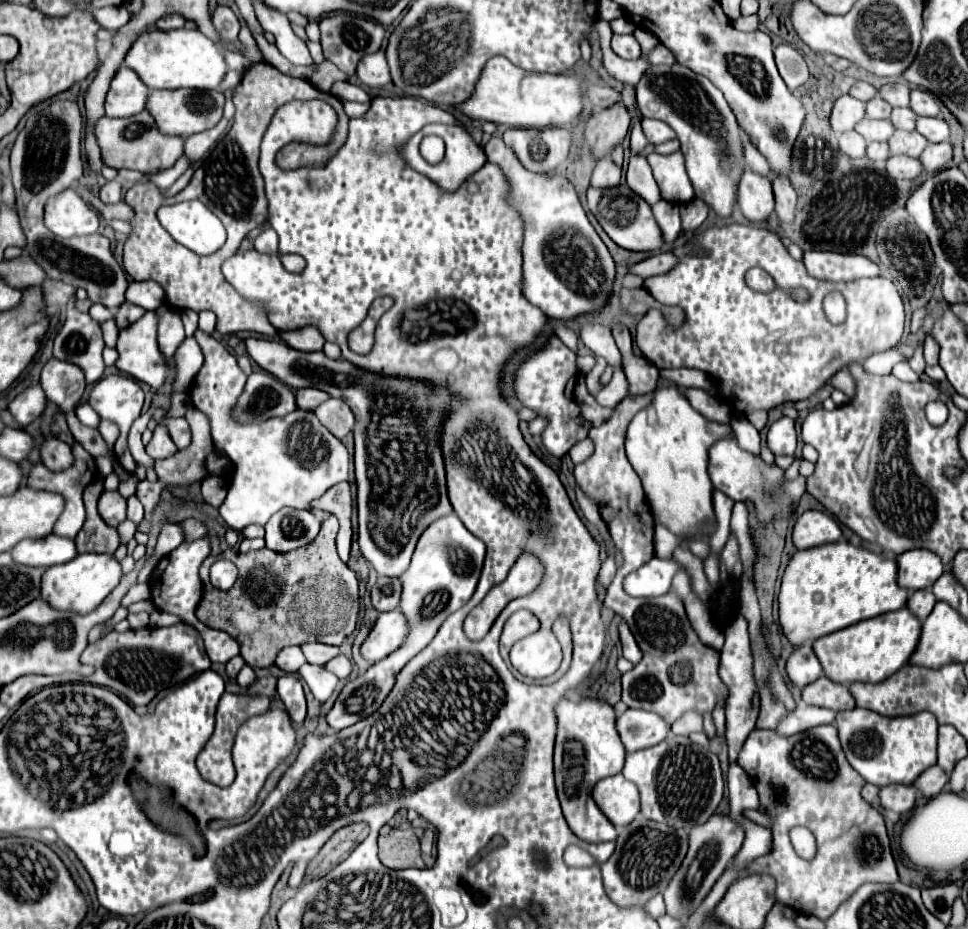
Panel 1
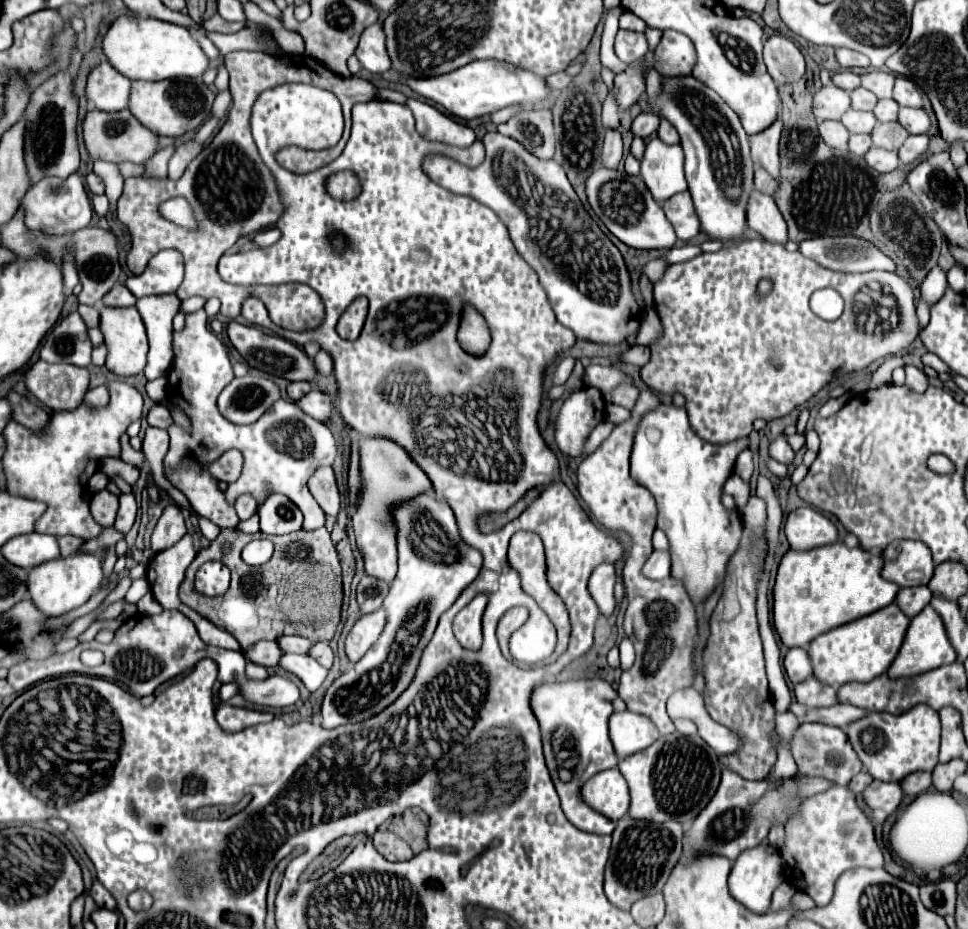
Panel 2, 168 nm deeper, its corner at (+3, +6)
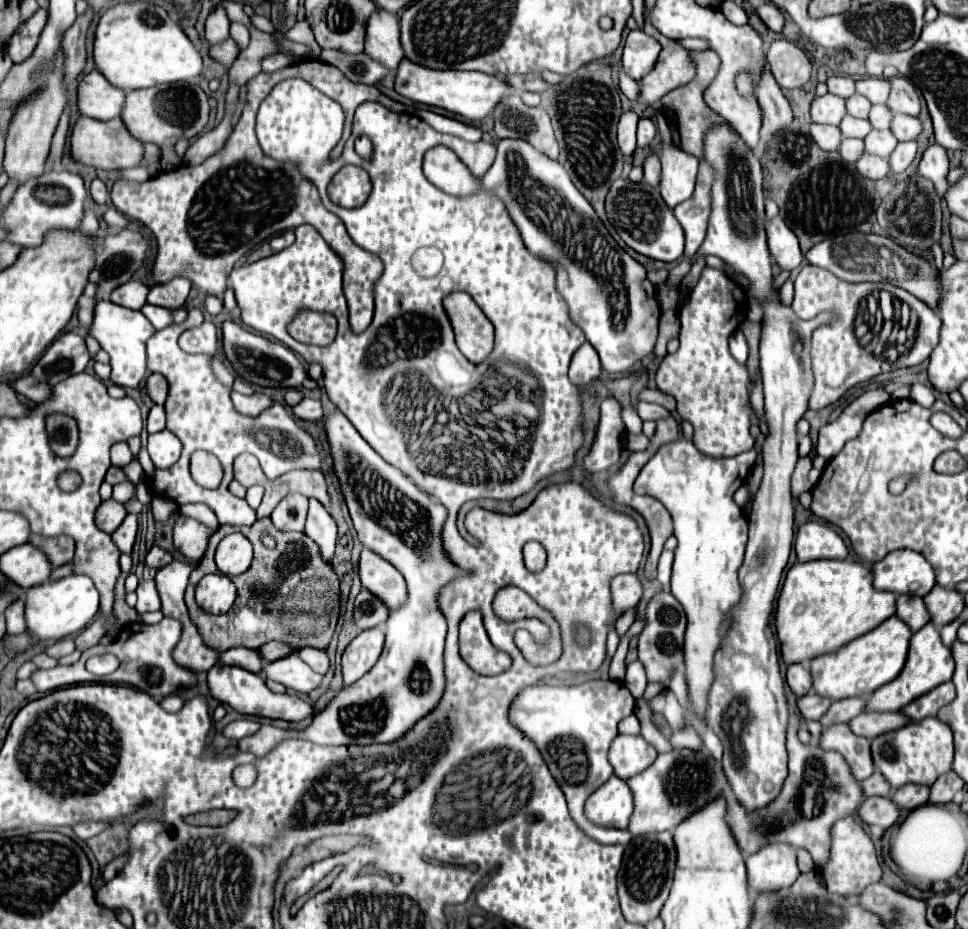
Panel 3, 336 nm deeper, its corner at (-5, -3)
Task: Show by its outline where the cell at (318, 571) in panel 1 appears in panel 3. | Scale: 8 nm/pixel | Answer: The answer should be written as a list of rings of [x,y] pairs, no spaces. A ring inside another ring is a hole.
[[[270,518],[256,520],[252,526],[220,526],[212,536],[208,550],[198,566],[194,566],[190,574],[190,584],[186,590],[186,604],[190,610],[190,618],[196,624],[204,644],[212,650],[228,650],[236,646],[244,648],[260,648],[266,642],[278,640],[286,642],[294,650],[304,646],[326,648],[332,640],[338,612],[340,612],[340,580],[334,574],[332,566],[320,560],[318,546],[302,532],[282,532],[272,526]],[[240,530],[254,544],[254,560],[244,574],[238,574],[236,588],[238,598],[234,606],[220,616],[208,614],[198,608],[194,600],[194,588],[202,576],[218,572],[214,564],[214,552],[218,542],[226,536]],[[268,530],[276,538],[276,546],[272,550],[264,548],[260,542],[260,534]]]

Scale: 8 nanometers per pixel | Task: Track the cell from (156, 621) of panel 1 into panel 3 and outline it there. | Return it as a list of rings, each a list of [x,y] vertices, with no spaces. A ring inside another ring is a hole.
[[[142,580],[142,582],[138,584],[136,594],[138,594],[138,602],[136,602],[138,614],[160,610],[160,598],[158,598],[154,580]]]

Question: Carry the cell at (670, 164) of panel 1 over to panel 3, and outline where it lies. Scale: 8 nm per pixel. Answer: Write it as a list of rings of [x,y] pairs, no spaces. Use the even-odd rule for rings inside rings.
[[[663,112],[656,114],[657,128],[662,138],[662,180],[660,180],[660,194],[668,208],[688,200],[694,192],[698,160],[692,154],[682,152],[672,144],[672,137],[668,120]]]

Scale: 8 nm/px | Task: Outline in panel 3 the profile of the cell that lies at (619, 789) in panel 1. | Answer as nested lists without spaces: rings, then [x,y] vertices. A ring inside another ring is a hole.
[[[618,776],[604,782],[584,804],[584,816],[604,828],[626,828],[632,810],[632,792]]]

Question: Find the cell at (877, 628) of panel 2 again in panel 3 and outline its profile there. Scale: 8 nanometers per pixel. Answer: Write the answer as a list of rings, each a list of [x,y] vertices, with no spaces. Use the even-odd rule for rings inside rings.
[[[890,616],[878,628],[848,642],[844,648],[814,658],[810,662],[814,692],[830,700],[842,700],[852,696],[868,698],[874,690],[888,684],[900,674],[906,662],[910,636],[912,636],[910,628],[898,616]]]

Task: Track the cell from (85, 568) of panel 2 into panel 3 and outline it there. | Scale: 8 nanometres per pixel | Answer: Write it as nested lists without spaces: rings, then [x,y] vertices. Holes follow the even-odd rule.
[[[70,574],[62,580],[34,586],[26,594],[26,632],[40,642],[56,642],[66,636],[74,636],[94,620],[98,614],[98,600],[100,596],[92,578],[82,574]]]

